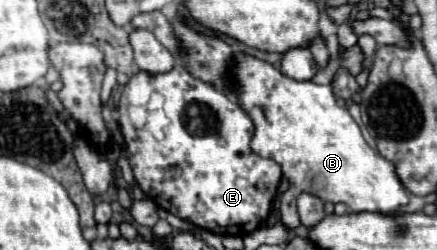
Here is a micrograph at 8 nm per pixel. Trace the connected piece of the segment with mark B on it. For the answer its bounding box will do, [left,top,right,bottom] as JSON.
[235,53,409,229]

